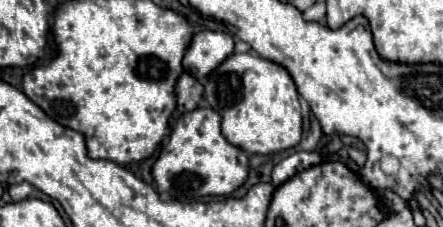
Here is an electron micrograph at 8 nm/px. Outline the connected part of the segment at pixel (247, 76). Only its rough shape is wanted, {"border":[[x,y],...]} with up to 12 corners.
{"border":[[231,54],[203,82],[223,136],[249,154],[303,138],[281,64]]}

